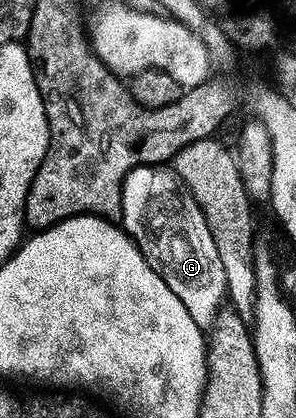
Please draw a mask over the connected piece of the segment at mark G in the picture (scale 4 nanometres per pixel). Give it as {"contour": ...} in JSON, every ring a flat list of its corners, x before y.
{"contour":[[143,164,141,168,133,168,122,187,120,224,142,251,148,266,184,302,188,314,192,314,199,326,205,325,205,320,207,323,212,316,206,307,227,299,224,262,220,262,214,235,208,230,196,198,182,185,182,179,166,166]]}

